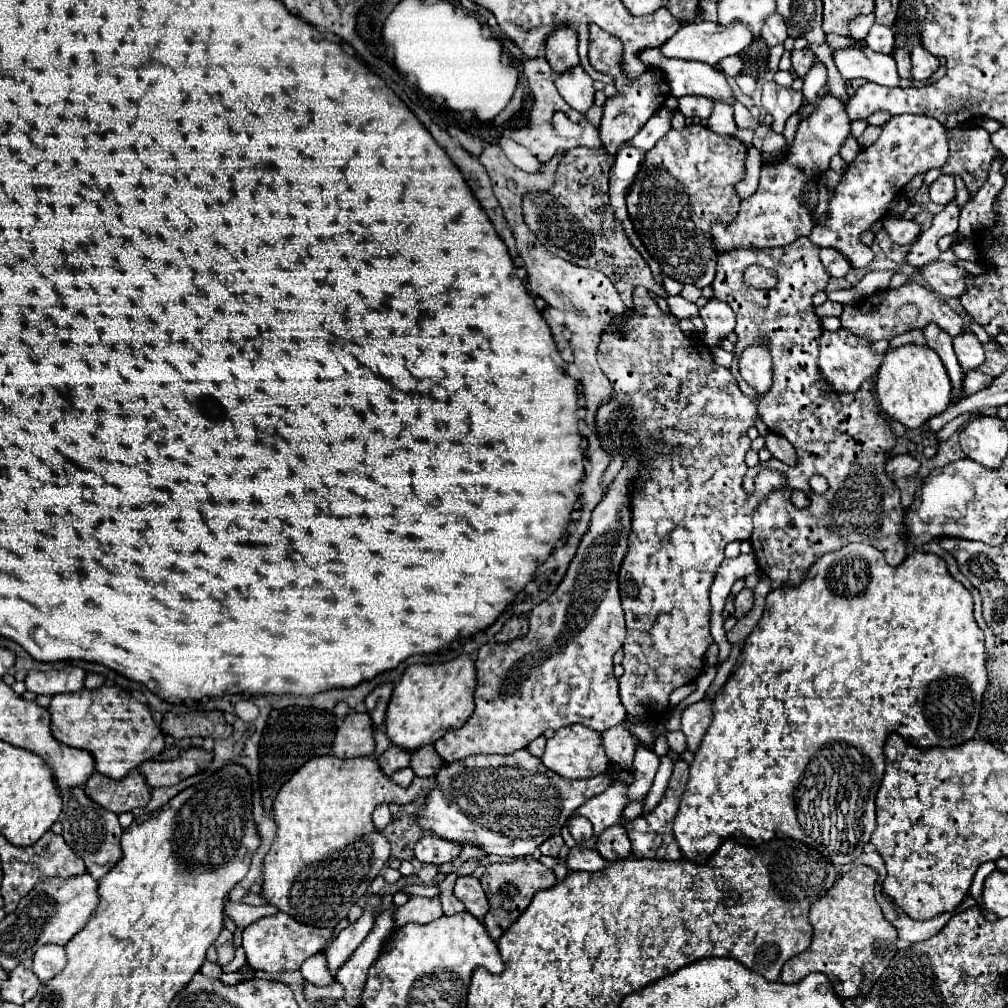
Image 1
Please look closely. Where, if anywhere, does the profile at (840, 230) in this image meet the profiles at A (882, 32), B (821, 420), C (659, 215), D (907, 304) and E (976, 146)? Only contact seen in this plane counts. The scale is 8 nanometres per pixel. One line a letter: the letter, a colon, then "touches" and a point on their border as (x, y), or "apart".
A: apart
B: touches (814, 242)
C: apart
D: apart
E: touches (948, 148)

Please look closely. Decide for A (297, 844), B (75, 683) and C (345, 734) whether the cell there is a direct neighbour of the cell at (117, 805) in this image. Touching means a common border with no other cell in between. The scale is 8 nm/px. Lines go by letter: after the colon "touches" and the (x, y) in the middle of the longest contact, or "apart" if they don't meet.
A: apart
B: apart
C: apart

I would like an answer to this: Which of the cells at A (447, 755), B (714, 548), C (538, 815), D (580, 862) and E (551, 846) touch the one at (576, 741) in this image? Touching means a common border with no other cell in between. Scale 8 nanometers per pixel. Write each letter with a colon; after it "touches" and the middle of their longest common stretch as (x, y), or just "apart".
A: touches (580, 724)
B: touches (604, 748)
C: touches (566, 777)
D: apart
E: apart

